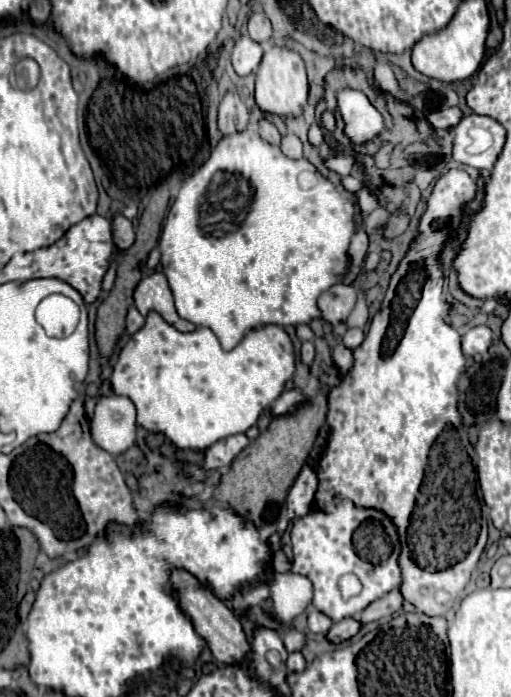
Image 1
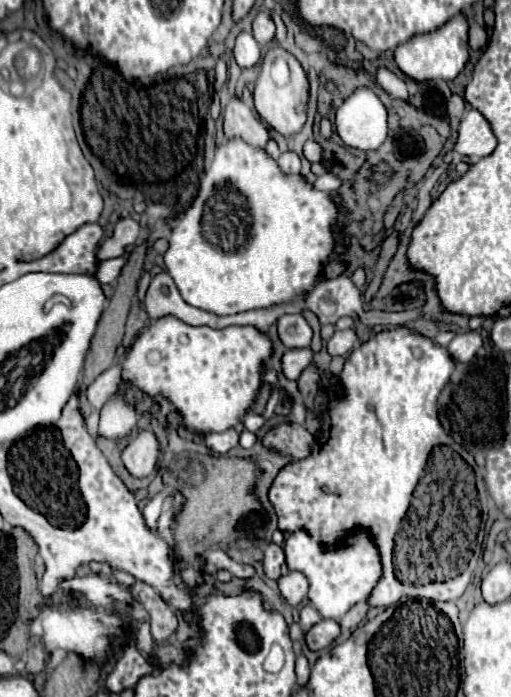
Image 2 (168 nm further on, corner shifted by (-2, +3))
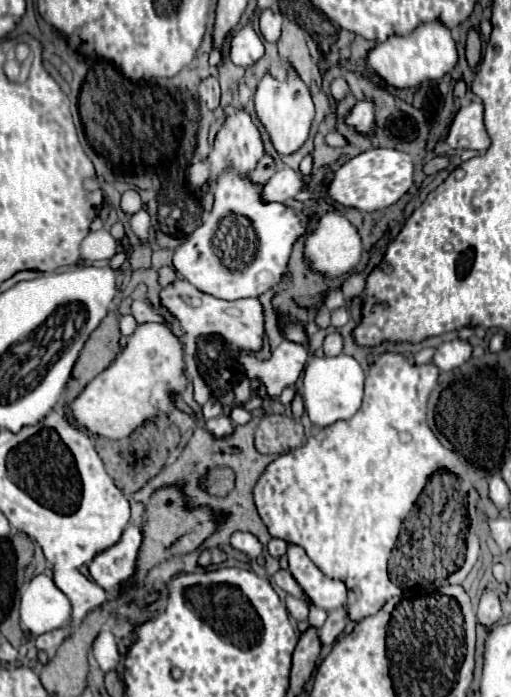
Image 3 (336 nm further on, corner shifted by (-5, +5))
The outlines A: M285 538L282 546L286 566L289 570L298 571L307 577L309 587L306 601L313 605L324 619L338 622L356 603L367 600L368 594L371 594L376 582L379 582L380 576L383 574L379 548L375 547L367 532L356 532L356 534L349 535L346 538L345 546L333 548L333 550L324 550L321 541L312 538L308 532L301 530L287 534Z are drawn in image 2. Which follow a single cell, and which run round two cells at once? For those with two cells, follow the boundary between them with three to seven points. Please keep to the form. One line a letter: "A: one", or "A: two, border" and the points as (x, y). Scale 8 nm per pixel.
A: one

